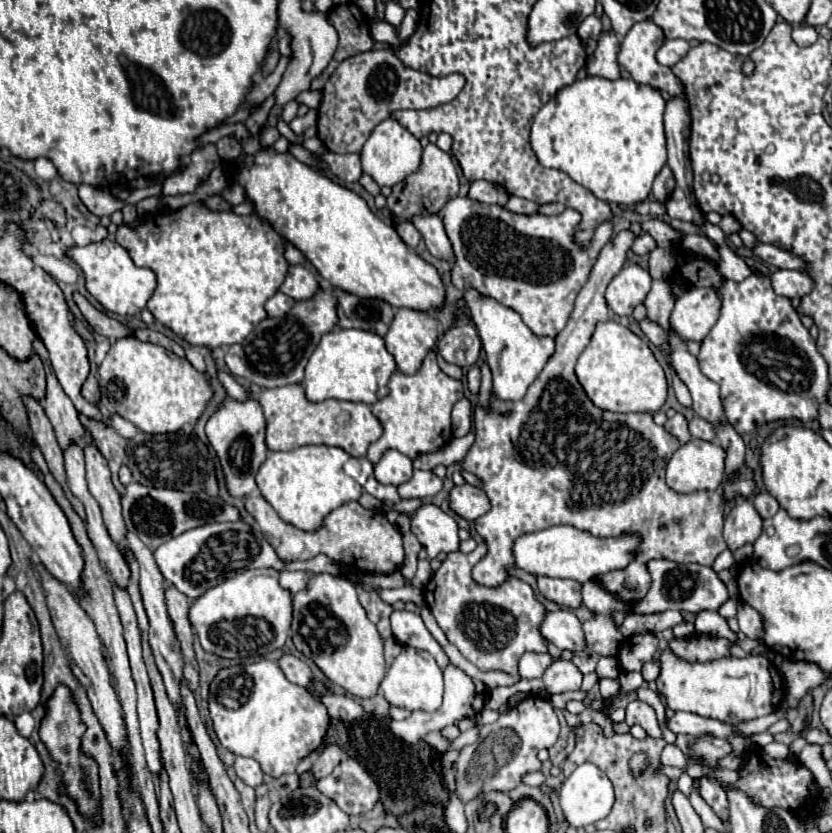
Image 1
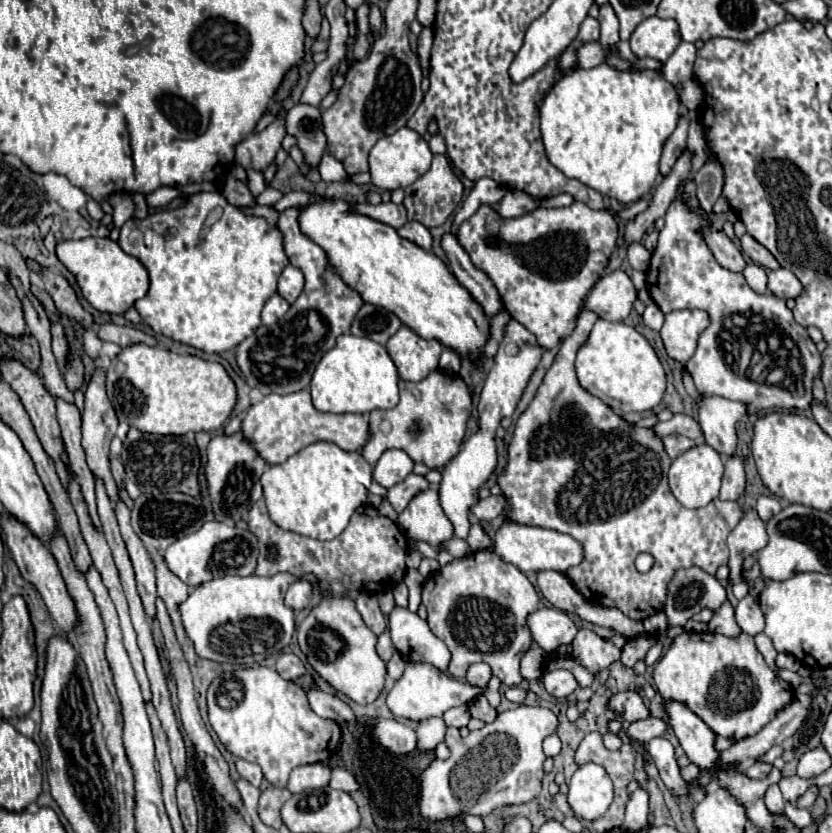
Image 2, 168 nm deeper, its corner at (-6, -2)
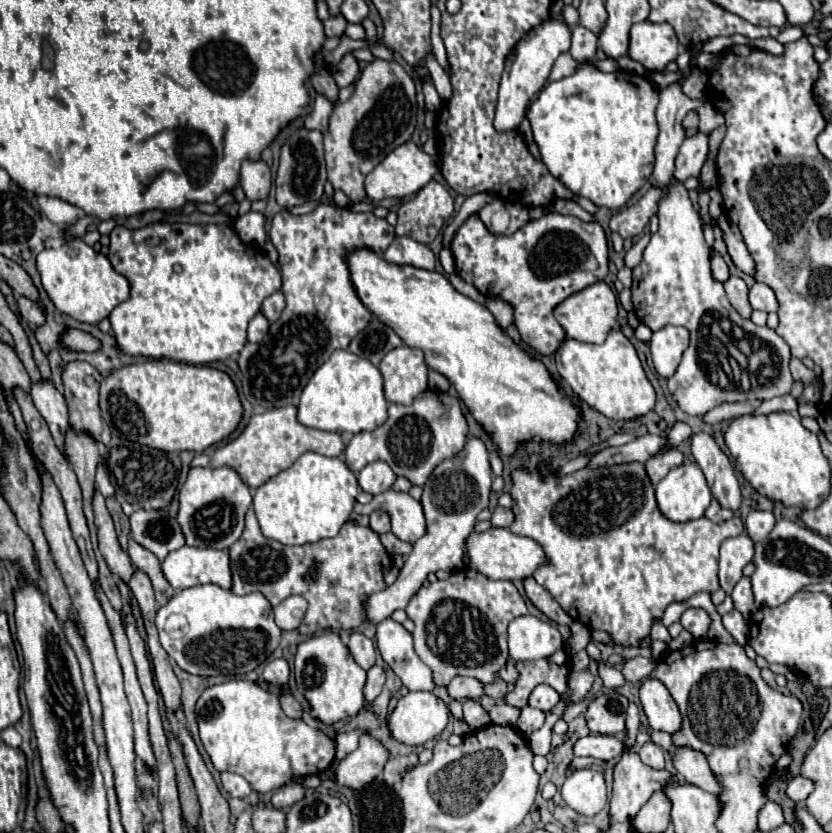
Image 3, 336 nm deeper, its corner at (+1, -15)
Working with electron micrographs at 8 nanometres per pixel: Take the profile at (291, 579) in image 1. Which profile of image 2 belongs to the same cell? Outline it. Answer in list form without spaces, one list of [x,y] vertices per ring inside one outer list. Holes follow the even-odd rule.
[[[294,581],[286,591],[284,603],[294,611],[308,609],[312,603],[312,585],[308,581]]]

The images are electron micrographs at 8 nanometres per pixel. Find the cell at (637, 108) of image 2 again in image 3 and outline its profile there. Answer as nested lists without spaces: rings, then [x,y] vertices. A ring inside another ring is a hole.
[[[583,64],[575,74],[547,84],[527,118],[549,172],[577,196],[615,212],[645,186],[653,172],[657,104],[659,92],[649,78],[625,70],[605,74]]]

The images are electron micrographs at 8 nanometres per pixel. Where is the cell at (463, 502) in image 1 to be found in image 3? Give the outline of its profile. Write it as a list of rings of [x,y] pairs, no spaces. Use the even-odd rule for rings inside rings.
[[[497,506],[493,516],[491,516],[491,526],[501,526],[501,528],[509,528],[513,522],[513,512],[509,508],[501,508]]]

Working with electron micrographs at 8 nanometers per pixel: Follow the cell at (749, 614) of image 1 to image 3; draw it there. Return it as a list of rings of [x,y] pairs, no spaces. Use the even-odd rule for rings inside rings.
[[[731,610],[729,614],[723,614],[723,626],[725,630],[735,638],[739,646],[745,646],[749,640],[749,622],[743,618],[739,610]]]

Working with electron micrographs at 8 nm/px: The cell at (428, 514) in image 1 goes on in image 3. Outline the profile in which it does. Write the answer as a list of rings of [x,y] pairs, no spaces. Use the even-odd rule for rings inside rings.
[[[381,492],[373,498],[371,504],[367,504],[367,512],[371,510],[387,510],[391,516],[391,532],[403,540],[403,542],[417,542],[421,536],[427,534],[427,524],[423,516],[421,502],[411,498],[403,492]]]

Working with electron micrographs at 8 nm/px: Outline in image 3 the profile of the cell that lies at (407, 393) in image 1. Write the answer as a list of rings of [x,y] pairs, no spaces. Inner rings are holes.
[[[423,390],[411,406],[389,404],[389,418],[377,430],[355,434],[345,450],[345,462],[355,474],[359,474],[367,464],[383,460],[395,470],[397,476],[405,476],[411,484],[423,486],[433,468],[461,452],[465,442],[467,422],[459,400],[447,392]]]

